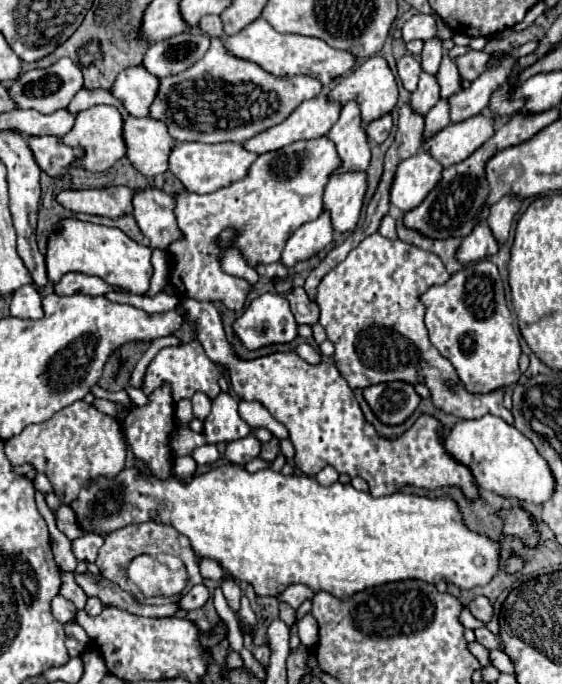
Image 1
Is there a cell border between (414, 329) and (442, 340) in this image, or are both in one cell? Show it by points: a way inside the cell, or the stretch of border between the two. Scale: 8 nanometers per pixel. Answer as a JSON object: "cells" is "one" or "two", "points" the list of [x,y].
{"cells":"two","points":[[446,283],[434,285],[422,295],[422,303],[426,306],[425,324],[432,345],[456,368],[458,377],[464,382],[467,389]]}

